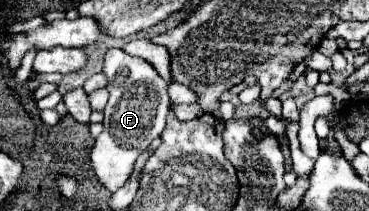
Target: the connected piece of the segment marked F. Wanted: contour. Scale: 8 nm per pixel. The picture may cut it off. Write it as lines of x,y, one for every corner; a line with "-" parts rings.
120,48
106,50
102,74
108,80
106,90
110,92
110,100
104,108
104,130
96,138
90,160
98,180
110,192
116,192
130,178
138,154
162,134
166,126
170,98
168,84
164,78
160,78
156,68
142,58
126,54

